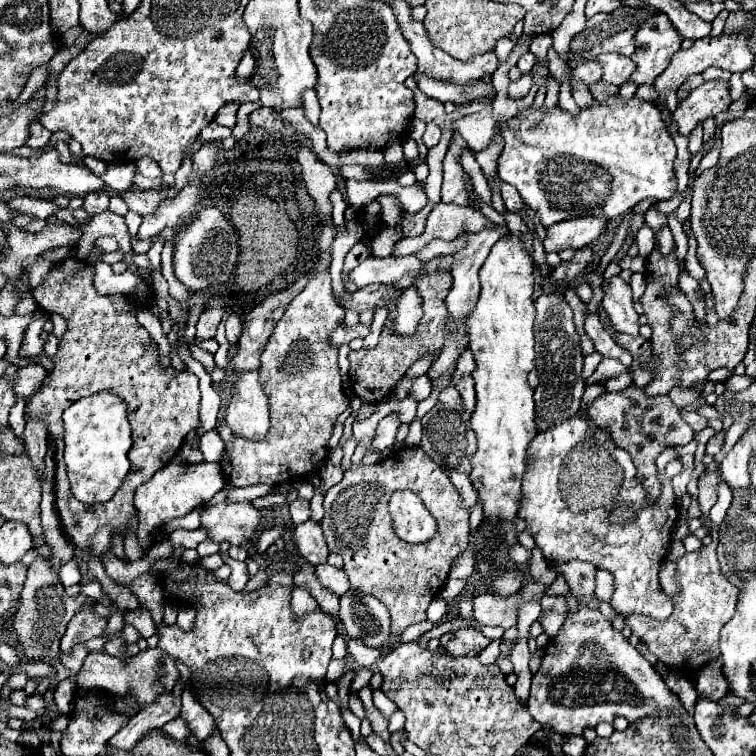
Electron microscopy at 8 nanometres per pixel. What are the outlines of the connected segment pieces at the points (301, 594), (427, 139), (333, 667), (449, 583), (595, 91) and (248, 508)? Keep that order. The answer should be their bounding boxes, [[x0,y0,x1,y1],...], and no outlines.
[[292,587,318,619],[422,123,440,149],[326,659,346,681],[439,579,467,600],[590,81,618,103],[200,501,262,545]]

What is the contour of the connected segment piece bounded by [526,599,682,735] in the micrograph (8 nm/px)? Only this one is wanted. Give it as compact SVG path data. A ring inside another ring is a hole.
M578 599L578 609L568 615L556 637L552 637L546 647L546 655L540 663L540 669L532 677L530 701L526 707L538 723L548 723L554 731L562 735L582 735L586 727L596 727L596 723L602 721L612 723L614 715L624 715L628 721L636 721L642 719L646 713L652 713L654 709L676 709L680 705L682 703L678 701L678 695L668 689L664 679L628 643L628 639L624 639L624 635L602 617L600 609Z

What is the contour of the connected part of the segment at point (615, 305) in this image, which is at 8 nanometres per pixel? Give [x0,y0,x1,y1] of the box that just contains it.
[602,277,638,335]

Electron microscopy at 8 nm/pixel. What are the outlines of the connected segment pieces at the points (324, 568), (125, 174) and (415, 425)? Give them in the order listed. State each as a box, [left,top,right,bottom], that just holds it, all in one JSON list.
[[316,563,350,597],[102,163,136,191],[404,421,422,447]]

